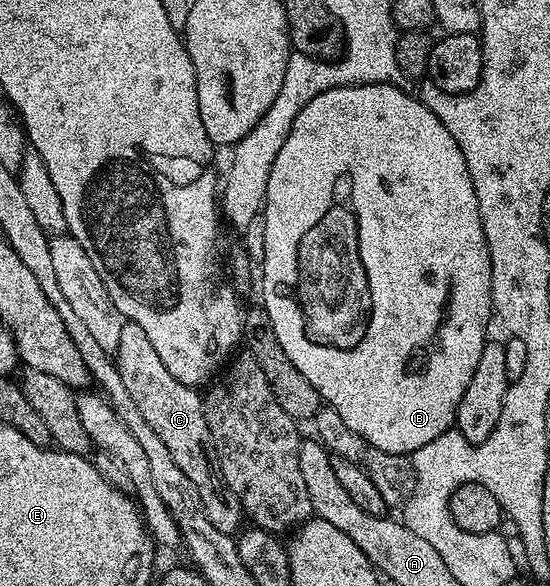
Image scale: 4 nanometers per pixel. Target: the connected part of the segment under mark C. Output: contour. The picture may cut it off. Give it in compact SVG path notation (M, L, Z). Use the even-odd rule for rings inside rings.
M126 322L122 326L122 338L118 342L114 359L118 374L122 374L126 391L134 397L142 418L146 418L158 438L162 438L162 443L166 450L170 450L170 455L174 457L182 474L186 474L186 478L194 482L202 497L202 510L206 510L206 518L210 518L210 522L218 530L222 530L222 534L235 537L246 520L244 507L220 473L214 442L210 438L210 426L206 426L201 393L196 388L178 382L178 378L174 378L174 374L170 374L170 370L162 366L158 350L154 350L150 338L146 338L146 330L142 330L142 326L137 324Z

